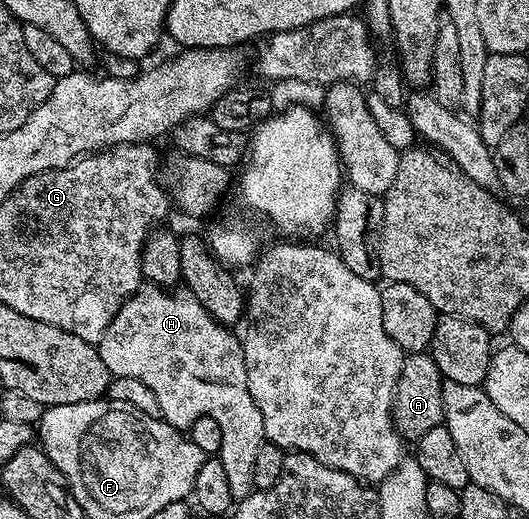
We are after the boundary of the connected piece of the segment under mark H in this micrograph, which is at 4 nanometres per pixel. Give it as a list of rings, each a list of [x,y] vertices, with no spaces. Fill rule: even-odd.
[[[145,283],[121,304],[97,350],[113,377],[139,379],[139,383],[151,387],[162,411],[169,412],[170,409],[173,413],[182,413],[186,419],[210,417],[219,423],[219,431],[223,431],[223,448],[219,456],[223,467],[227,467],[233,500],[238,502],[254,492],[255,455],[259,455],[259,447],[266,444],[266,439],[263,415],[248,387],[245,346],[242,338],[233,332],[230,326],[215,320],[188,289],[177,287],[166,291],[162,286]]]

